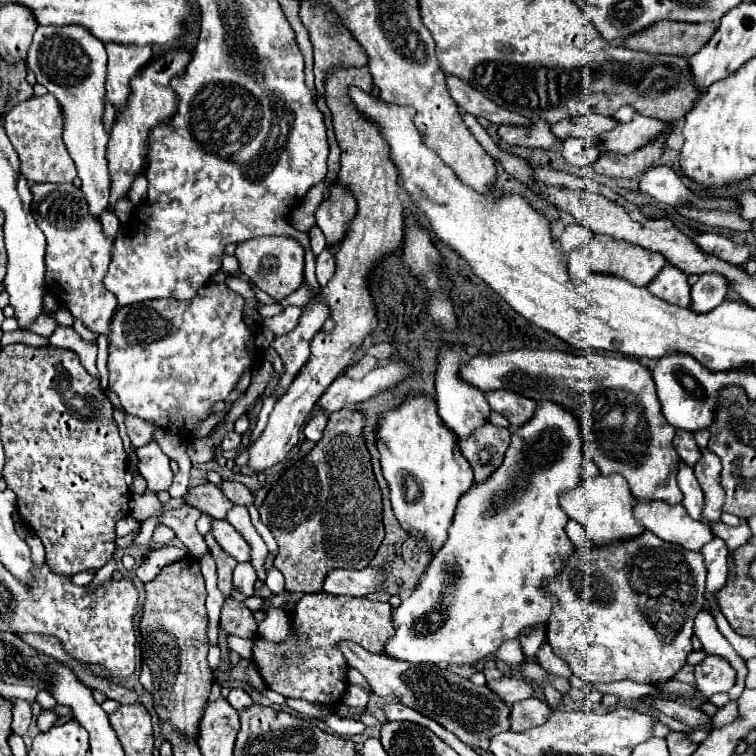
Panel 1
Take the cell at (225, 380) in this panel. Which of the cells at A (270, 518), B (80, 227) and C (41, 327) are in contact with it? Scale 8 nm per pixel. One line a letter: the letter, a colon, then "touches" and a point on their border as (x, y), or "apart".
A: apart
B: touches (110, 320)
C: apart

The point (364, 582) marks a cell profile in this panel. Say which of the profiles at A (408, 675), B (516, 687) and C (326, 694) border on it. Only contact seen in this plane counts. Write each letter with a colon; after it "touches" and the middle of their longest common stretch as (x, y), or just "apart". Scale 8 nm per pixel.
A: apart
B: apart
C: touches (342, 595)

